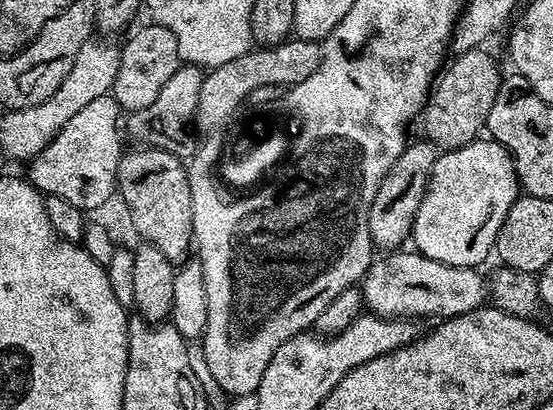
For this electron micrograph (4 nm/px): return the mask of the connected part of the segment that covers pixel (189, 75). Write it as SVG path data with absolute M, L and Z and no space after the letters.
M182 64L167 84L163 84L163 89L159 91L159 96L147 108L134 110L128 115L129 134L133 138L138 138L138 143L149 148L166 150L176 154L178 158L185 160L192 155L195 149L195 142L192 142L185 134L180 134L177 130L185 130L190 125L194 125L197 117L197 105L199 104L199 92L205 79L202 67Z

